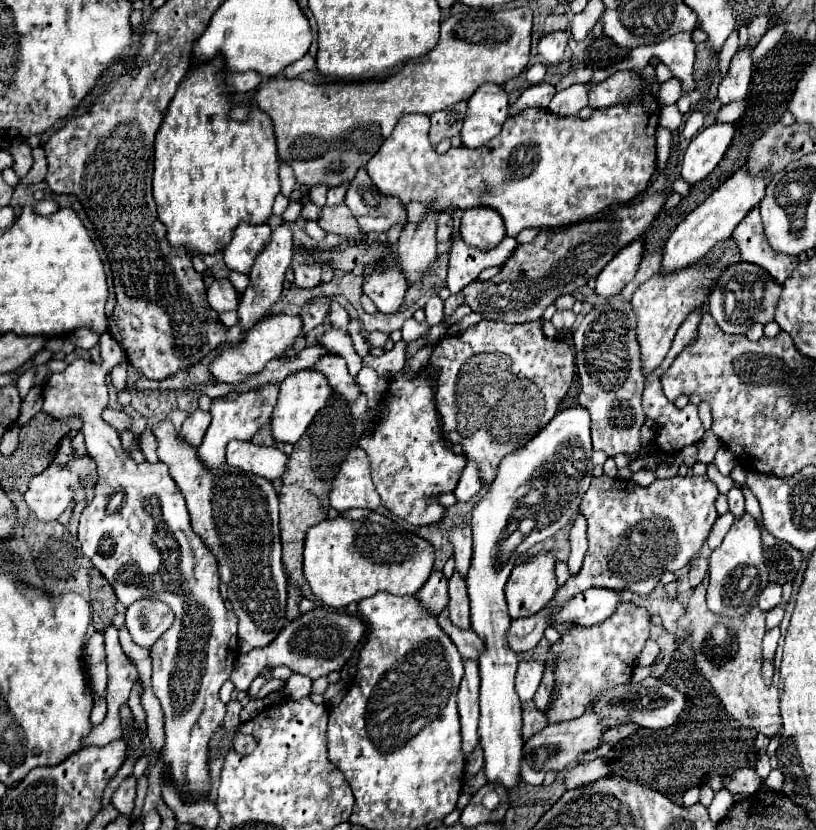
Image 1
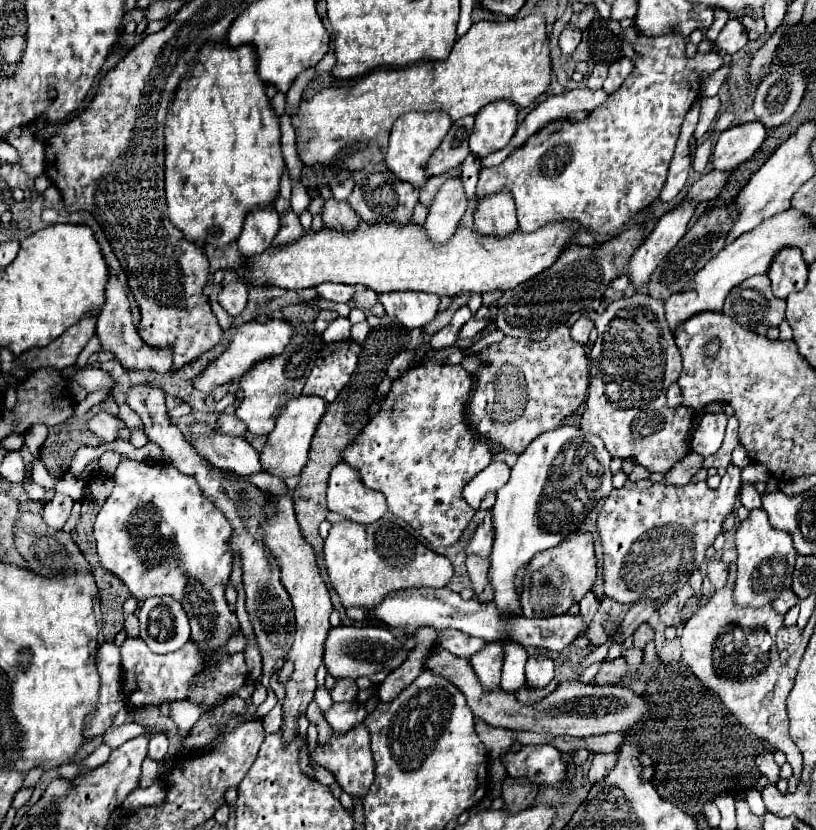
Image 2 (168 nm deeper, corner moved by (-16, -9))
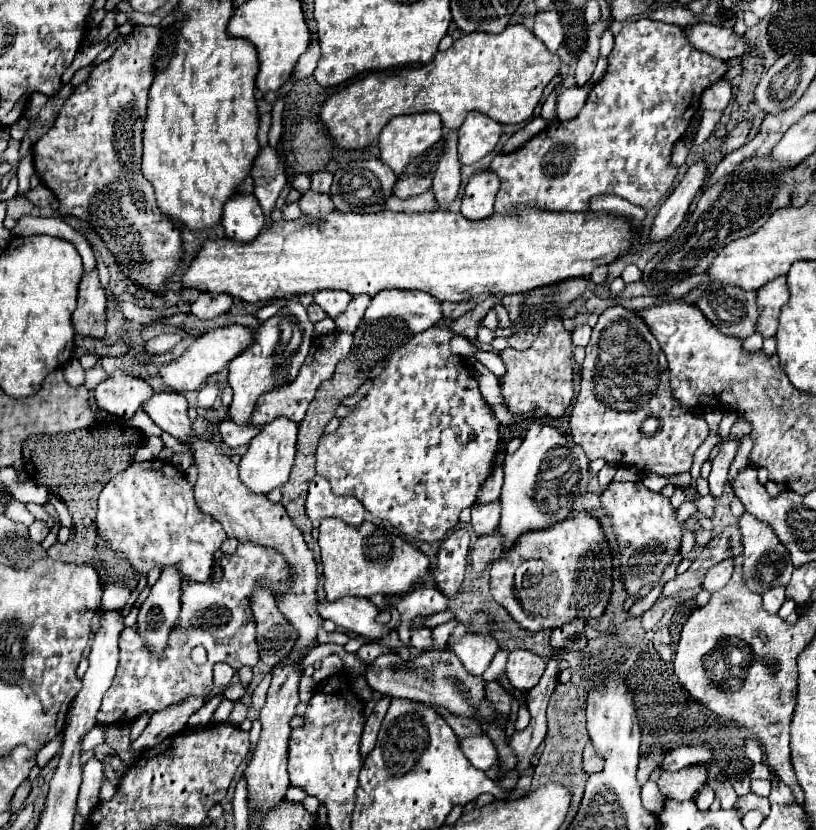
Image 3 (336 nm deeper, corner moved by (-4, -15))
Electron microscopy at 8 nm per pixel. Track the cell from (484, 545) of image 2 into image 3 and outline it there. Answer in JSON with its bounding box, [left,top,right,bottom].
[472,500,500,534]

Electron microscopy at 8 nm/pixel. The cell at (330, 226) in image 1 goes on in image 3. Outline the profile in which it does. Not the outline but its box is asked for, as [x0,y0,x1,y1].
[298,190,334,216]

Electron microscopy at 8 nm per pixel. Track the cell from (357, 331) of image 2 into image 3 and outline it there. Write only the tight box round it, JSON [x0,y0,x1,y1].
[334,296,370,334]

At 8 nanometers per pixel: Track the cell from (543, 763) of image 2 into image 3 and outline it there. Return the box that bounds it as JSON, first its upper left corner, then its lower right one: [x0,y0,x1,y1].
[458,734,498,770]

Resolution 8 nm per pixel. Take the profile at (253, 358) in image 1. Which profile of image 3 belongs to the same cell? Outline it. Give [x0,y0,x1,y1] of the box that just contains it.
[160,324,254,392]

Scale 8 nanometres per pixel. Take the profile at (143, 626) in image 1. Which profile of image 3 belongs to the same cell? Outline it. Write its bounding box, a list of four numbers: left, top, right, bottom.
[138,566,180,654]

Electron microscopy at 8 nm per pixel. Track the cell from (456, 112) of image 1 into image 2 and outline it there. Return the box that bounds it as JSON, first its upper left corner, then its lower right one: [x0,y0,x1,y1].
[428,116,474,174]

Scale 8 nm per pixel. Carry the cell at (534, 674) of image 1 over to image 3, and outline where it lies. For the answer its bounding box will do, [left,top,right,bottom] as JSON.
[506,648,546,692]

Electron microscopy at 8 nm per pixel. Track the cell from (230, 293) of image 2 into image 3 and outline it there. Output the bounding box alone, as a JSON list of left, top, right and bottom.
[190,294,234,320]

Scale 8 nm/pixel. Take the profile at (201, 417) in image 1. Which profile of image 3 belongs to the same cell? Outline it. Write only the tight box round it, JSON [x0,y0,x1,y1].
[220,420,260,448]

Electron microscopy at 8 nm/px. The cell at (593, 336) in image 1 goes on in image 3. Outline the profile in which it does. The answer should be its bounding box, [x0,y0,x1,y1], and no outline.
[570,306,710,476]

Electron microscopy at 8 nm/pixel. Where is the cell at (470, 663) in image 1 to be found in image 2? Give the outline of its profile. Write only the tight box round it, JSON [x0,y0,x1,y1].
[470,642,504,692]

